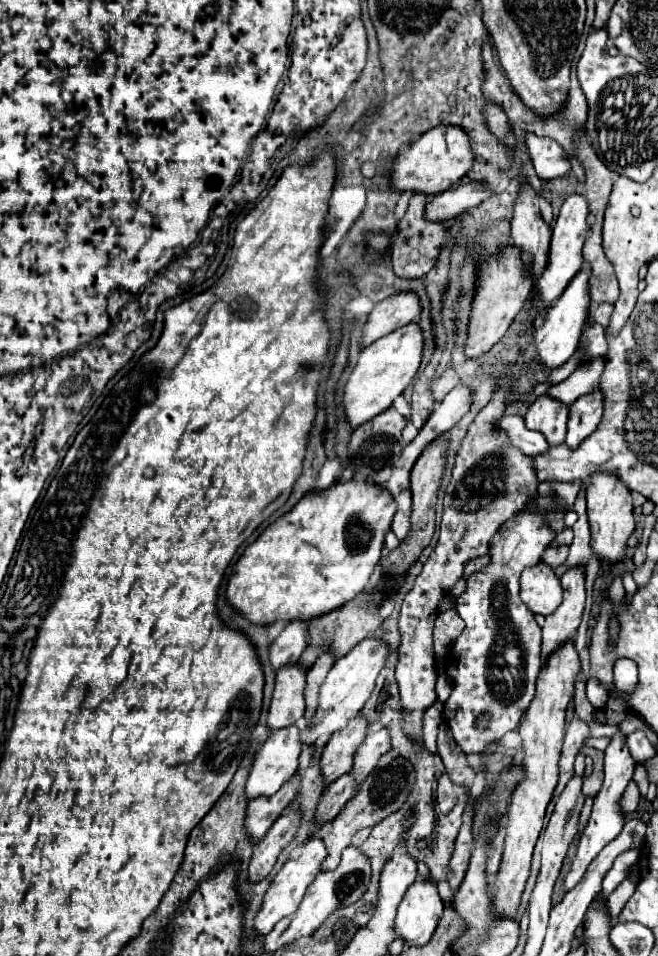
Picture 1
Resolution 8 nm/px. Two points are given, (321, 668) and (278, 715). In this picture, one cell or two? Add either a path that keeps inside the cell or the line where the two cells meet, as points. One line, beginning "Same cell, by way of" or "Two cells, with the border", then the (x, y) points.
Two cells, with the border (303, 721), (304, 714), (306, 711), (304, 690), (306, 687), (307, 671)

